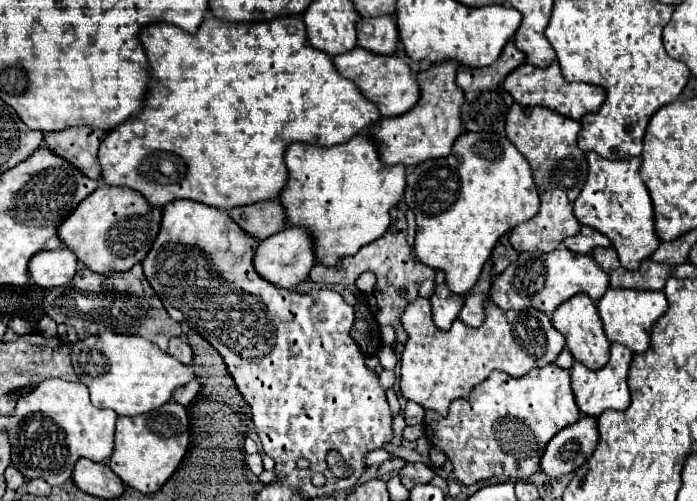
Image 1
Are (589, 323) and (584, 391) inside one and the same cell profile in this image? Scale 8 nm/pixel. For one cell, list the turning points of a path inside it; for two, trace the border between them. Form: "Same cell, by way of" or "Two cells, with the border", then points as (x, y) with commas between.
Two cells, with the border (574, 361), (584, 364), (589, 370), (600, 370), (609, 361), (612, 343)

